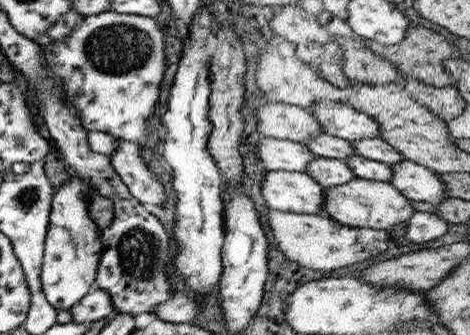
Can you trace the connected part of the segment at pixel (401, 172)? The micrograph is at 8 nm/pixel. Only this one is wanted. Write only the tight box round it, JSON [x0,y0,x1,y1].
[390,160,448,205]

